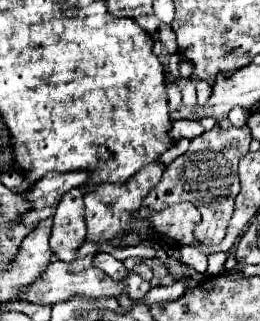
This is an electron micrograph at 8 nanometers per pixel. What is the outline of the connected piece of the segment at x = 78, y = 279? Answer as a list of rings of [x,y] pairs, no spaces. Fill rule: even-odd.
[[[84,242],[82,252],[72,262],[62,262],[62,260],[52,262],[46,268],[46,272],[22,294],[22,298],[26,302],[36,302],[36,304],[56,304],[56,302],[62,302],[62,300],[68,300],[68,298],[74,298],[74,296],[86,296],[86,298],[94,298],[94,300],[110,298],[110,296],[118,298],[122,292],[126,292],[134,302],[140,302],[144,298],[144,294],[150,290],[150,284],[140,274],[130,272],[126,278],[116,282],[114,278],[108,278],[104,272],[94,270],[94,266],[92,266],[94,254],[96,254],[94,244]]]

